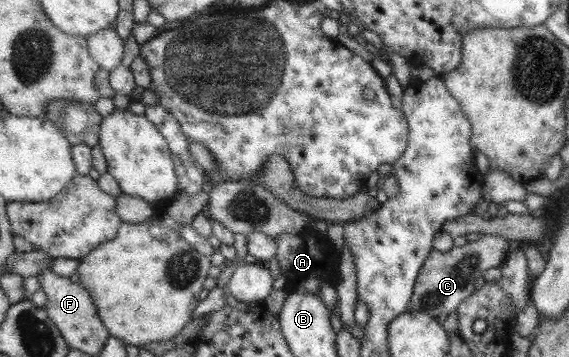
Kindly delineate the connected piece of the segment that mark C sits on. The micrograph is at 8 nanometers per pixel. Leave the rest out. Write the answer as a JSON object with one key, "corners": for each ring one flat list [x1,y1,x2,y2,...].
{"corners":[[480,234,478,240,463,246,454,246,449,252,441,252,434,248,422,266,410,310,426,312,435,317,454,313,459,305,474,293,474,282,482,271,489,267,498,267,504,261,510,246,511,242,504,237]]}

